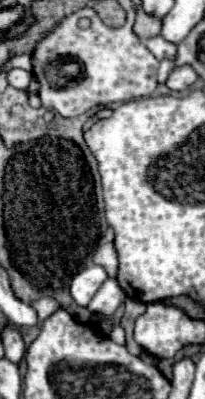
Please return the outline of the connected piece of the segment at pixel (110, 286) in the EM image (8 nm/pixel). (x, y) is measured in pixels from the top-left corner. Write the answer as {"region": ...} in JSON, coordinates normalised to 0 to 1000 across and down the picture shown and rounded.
{"region":[[[527,697],[488,727],[468,732],[468,742],[439,752],[429,777],[439,782],[498,782],[498,787],[556,787],[566,772],[615,752],[605,727],[585,722],[585,712],[566,707],[566,697]]]}

